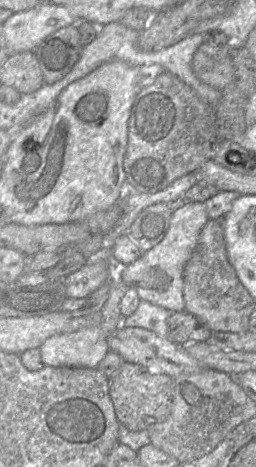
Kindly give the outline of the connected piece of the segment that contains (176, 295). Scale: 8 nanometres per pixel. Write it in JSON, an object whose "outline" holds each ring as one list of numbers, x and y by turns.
{"outline":[[183,203,174,207,169,229,161,242,132,264,121,266,121,278,127,287,134,288,140,299,170,311,185,310,184,268,193,253,200,232,209,221,204,203]]}

